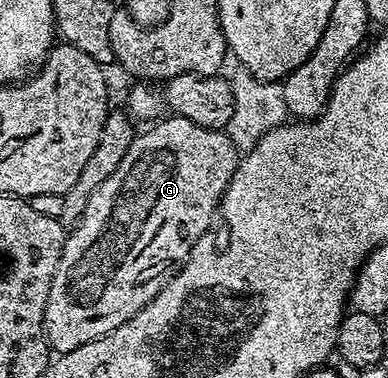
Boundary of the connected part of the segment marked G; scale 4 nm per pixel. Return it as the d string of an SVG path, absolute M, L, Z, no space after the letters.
M174 116L164 117L144 130L125 152L117 172L89 196L83 218L64 237L63 255L43 317L43 334L56 355L73 352L121 328L162 292L169 274L163 266L186 262L197 239L212 229L211 221L216 221L225 188L239 167L240 151L223 130L210 130Z

